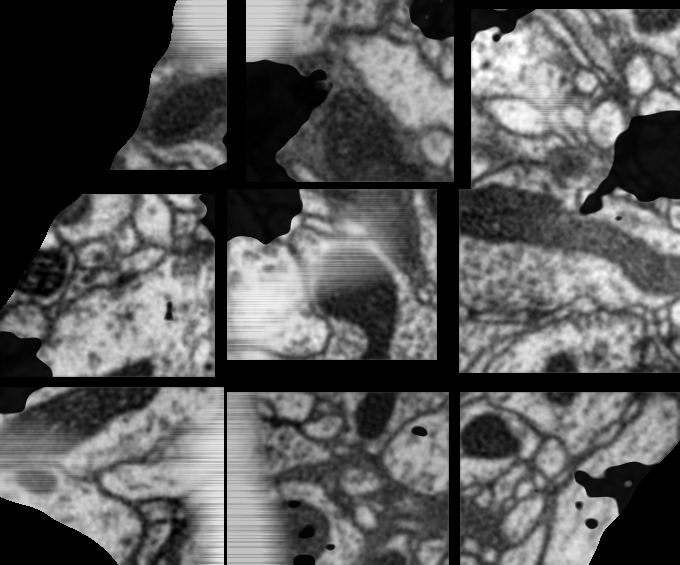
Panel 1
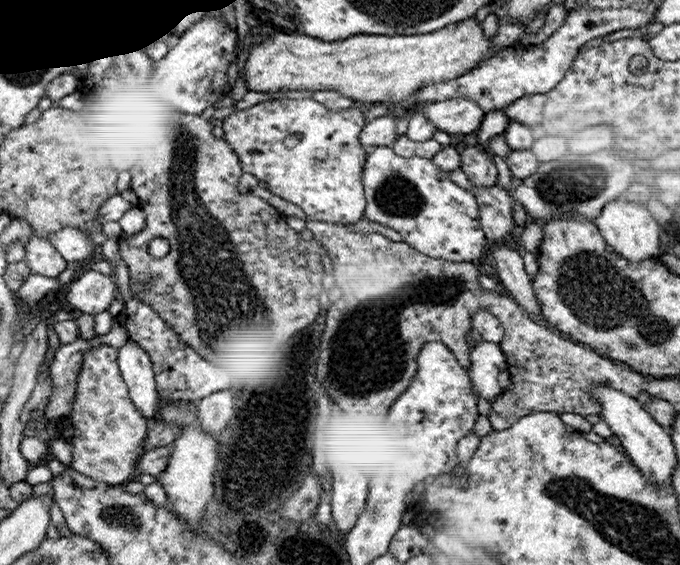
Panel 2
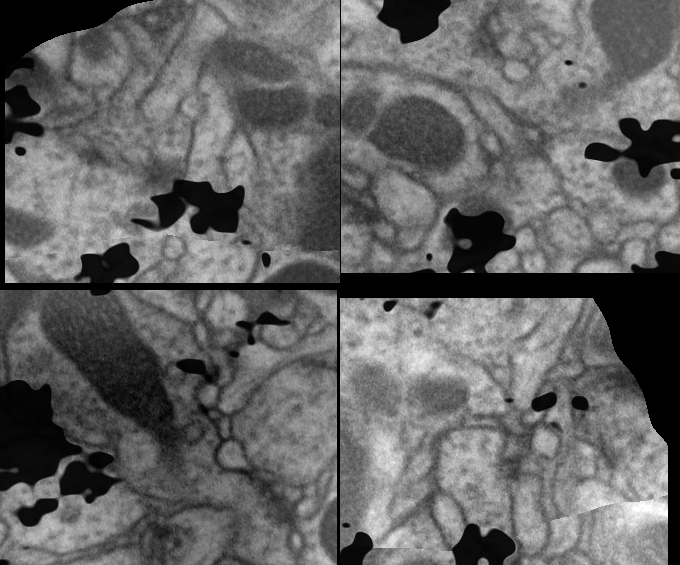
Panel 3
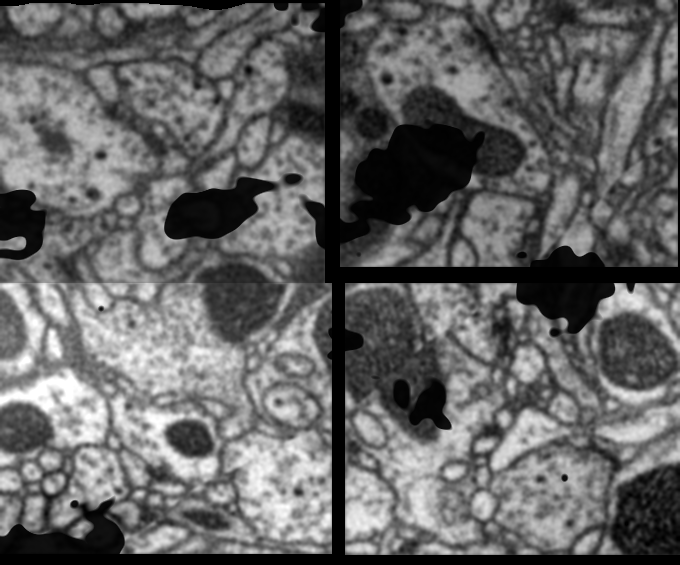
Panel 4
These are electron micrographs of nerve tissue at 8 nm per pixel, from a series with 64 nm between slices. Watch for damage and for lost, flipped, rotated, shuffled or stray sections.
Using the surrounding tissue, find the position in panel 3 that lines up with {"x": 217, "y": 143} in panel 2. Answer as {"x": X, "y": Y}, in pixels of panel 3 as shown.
{"x": 143, "y": 489}

